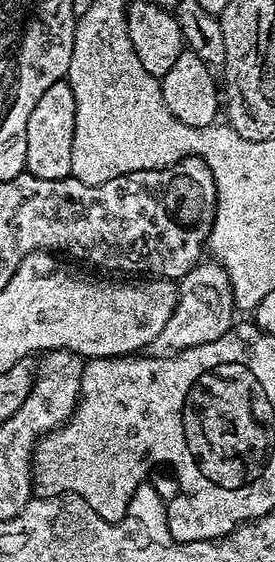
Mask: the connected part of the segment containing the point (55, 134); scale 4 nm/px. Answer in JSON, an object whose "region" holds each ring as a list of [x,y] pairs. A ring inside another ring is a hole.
{"region":[[[66,80],[52,84],[52,88],[47,88],[44,96],[36,100],[36,108],[32,108],[32,116],[28,116],[26,129],[25,173],[40,180],[60,180],[70,177],[75,110],[76,98],[72,96],[72,88]]]}

